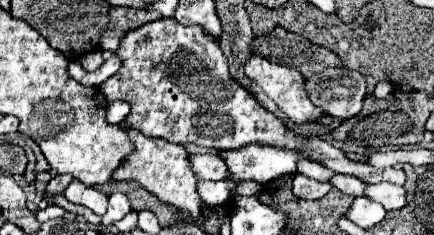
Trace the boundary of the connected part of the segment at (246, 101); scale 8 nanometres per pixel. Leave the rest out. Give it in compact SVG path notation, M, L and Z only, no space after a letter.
M159 19L131 29L121 39L117 57L121 59L121 69L99 89L109 103L127 101L131 105L131 115L127 117L129 125L147 137L161 137L179 145L195 143L213 149L239 149L255 141L305 153L331 171L353 175L363 183L405 183L405 171L401 169L391 167L377 171L367 163L349 161L341 149L319 137L301 137L289 131L277 115L263 109L249 91L227 77L227 59L223 57L219 43L205 35L199 25L185 27L175 19Z

